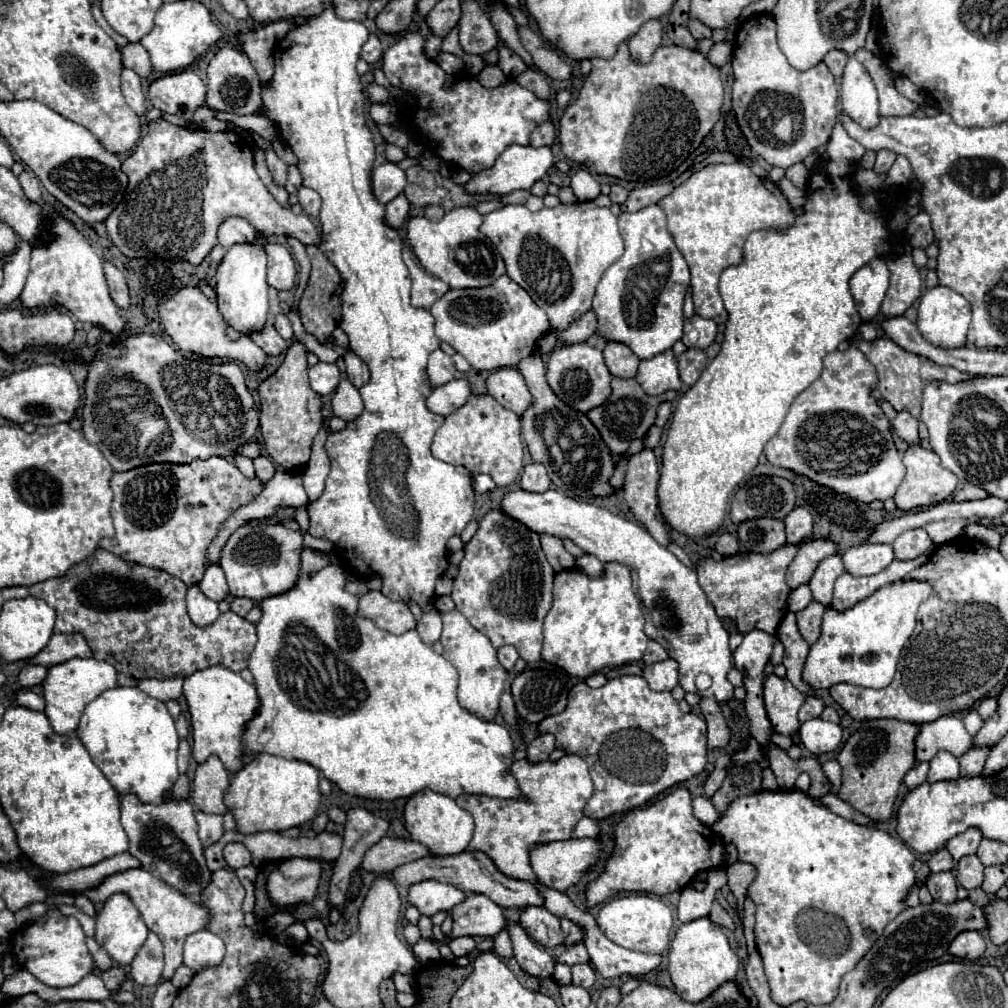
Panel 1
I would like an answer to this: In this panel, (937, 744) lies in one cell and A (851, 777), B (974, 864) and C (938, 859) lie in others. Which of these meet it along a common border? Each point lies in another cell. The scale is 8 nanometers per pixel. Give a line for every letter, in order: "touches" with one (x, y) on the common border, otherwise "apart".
A: touches (915, 745)
B: apart
C: apart

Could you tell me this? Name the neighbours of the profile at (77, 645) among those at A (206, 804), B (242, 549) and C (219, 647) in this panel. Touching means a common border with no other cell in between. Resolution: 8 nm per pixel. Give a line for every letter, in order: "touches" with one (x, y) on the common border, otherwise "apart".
A: apart
B: apart
C: touches (80, 635)

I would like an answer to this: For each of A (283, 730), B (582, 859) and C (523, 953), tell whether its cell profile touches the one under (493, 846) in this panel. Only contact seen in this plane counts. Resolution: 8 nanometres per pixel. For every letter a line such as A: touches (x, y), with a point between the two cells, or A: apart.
A: touches (496, 796)
B: touches (538, 846)
C: apart

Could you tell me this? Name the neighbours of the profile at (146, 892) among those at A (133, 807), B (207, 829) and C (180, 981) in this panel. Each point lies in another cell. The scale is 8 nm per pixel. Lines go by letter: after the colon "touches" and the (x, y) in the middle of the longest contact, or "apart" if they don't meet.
A: touches (167, 884)
B: apart
C: touches (175, 971)

